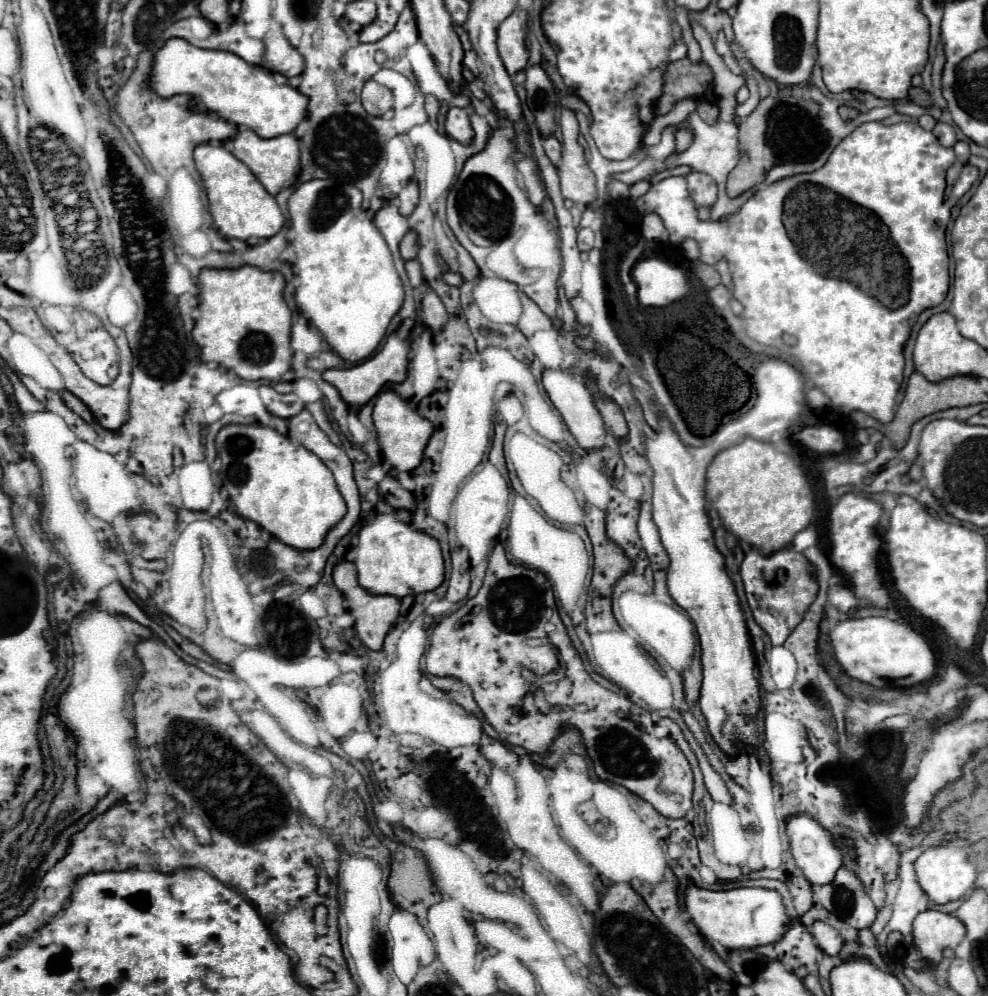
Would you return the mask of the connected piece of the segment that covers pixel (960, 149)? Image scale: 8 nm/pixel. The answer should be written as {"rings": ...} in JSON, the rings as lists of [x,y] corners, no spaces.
{"rings":[[[956,142],[956,144],[954,144],[954,152],[956,152],[956,158],[958,158],[956,166],[958,166],[958,168],[962,168],[962,166],[968,162],[968,158],[970,158],[968,142]]]}

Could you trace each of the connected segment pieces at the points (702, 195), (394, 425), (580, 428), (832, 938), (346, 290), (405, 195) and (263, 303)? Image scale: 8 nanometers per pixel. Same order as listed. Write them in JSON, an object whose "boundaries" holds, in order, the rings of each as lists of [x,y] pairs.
{"boundaries":[[[[690,172],[686,176],[686,182],[688,182],[690,196],[694,198],[694,202],[698,206],[712,206],[716,202],[718,188],[716,188],[716,182],[708,174],[704,174],[704,172]]],[[[386,390],[378,396],[374,406],[374,428],[378,434],[378,444],[382,448],[384,458],[394,466],[396,472],[410,472],[422,462],[424,448],[434,432],[434,424],[422,418],[416,410],[412,410],[394,390]]],[[[550,368],[542,372],[542,386],[548,392],[550,402],[562,414],[568,430],[578,440],[578,444],[582,448],[602,448],[604,438],[606,438],[606,428],[604,428],[604,420],[594,404],[594,396],[588,390],[588,386],[582,380],[576,380],[568,370],[550,370]]],[[[814,922],[814,924],[812,924],[812,936],[816,938],[818,946],[820,946],[826,954],[830,954],[830,956],[838,954],[840,948],[842,948],[842,944],[844,944],[840,932],[834,930],[834,928],[832,928],[830,924],[826,924],[826,922]]],[[[308,180],[300,184],[288,200],[290,230],[288,242],[296,252],[296,274],[300,286],[296,290],[296,304],[308,314],[310,322],[322,332],[330,348],[346,362],[366,360],[380,344],[394,314],[404,302],[404,288],[394,268],[390,248],[380,236],[380,230],[362,210],[362,192],[354,184],[336,180]]],[[[408,182],[400,194],[398,210],[402,216],[410,216],[414,212],[416,204],[418,204],[418,186],[416,186],[416,182]]],[[[246,264],[236,270],[206,268],[198,276],[198,284],[202,304],[192,338],[202,350],[202,360],[222,364],[242,380],[282,380],[292,364],[292,312],[282,296],[284,276]]]]}

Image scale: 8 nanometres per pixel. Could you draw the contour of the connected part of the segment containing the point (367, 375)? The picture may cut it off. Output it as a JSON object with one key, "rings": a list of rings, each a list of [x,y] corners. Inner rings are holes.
{"rings":[[[392,332],[386,340],[386,344],[380,348],[378,354],[374,354],[372,358],[368,358],[362,364],[356,364],[352,368],[332,368],[324,372],[324,380],[330,382],[332,386],[338,388],[338,392],[342,394],[344,402],[352,404],[352,406],[364,406],[368,400],[372,400],[380,388],[386,382],[402,382],[406,378],[406,366],[408,366],[408,350],[410,350],[410,342],[408,338],[402,338],[398,332]]]}

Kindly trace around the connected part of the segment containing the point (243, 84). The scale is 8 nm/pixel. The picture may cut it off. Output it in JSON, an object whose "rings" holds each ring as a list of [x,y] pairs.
{"rings":[[[170,38],[166,46],[158,50],[148,82],[164,98],[174,94],[190,94],[202,102],[206,112],[218,114],[234,124],[244,124],[260,138],[276,138],[294,132],[304,120],[308,108],[308,96],[290,84],[278,84],[270,70],[250,66],[230,52],[196,48],[180,38]]]}

